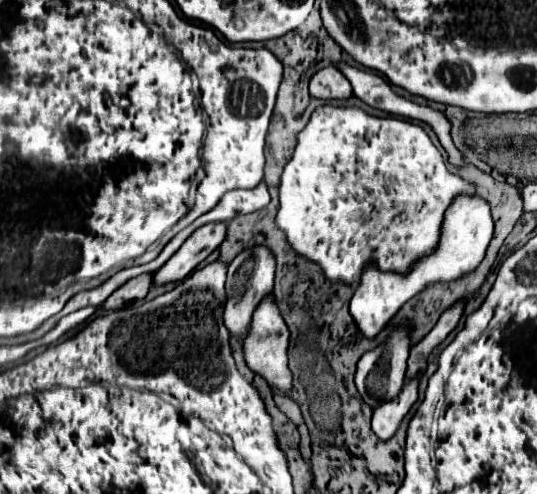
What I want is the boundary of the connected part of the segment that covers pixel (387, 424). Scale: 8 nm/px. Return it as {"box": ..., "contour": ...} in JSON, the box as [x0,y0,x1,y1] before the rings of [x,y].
{"box":[371,379,419,441],"contour":[[[417,379],[405,381],[403,391],[399,395],[395,395],[395,399],[391,399],[389,403],[383,403],[375,409],[371,427],[379,439],[387,441],[387,439],[391,439],[391,435],[395,435],[401,419],[407,415],[411,405],[417,401],[417,385],[419,385]]]}

